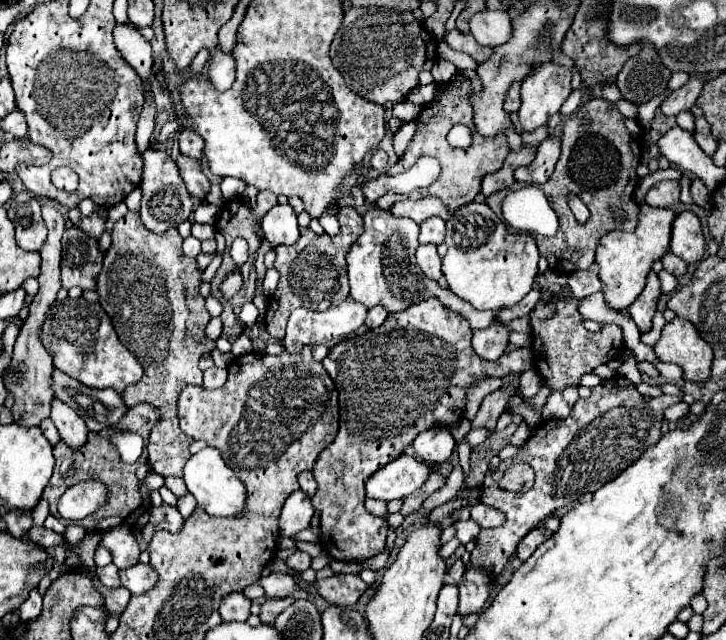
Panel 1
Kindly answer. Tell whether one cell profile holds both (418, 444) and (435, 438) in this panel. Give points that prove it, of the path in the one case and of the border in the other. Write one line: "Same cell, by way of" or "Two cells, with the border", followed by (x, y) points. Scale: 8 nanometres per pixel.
Same cell, by way of (428, 447)

